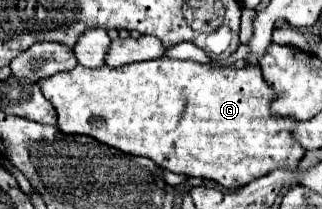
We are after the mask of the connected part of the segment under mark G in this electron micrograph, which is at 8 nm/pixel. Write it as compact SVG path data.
M160 57L118 69L110 69L106 65L88 69L78 65L68 73L56 73L42 79L38 85L58 111L58 129L62 133L90 135L118 151L148 157L172 173L212 179L226 189L248 185L274 169L296 169L306 155L306 149L294 141L296 119L274 117L270 113L274 91L266 85L260 65L246 65L238 69Z

